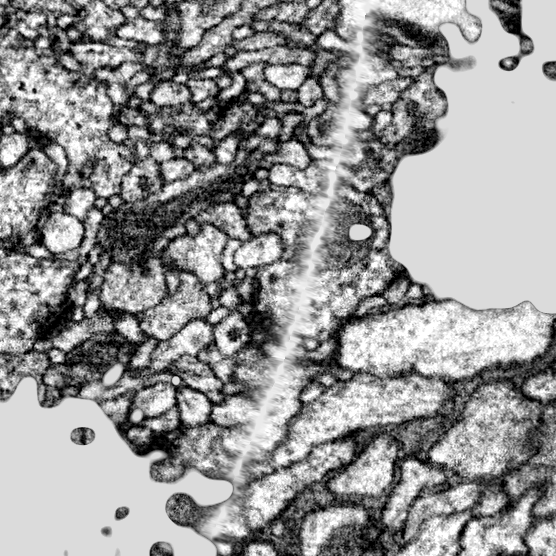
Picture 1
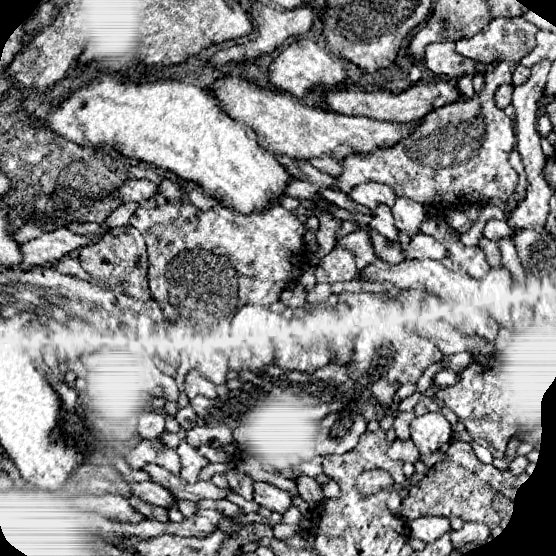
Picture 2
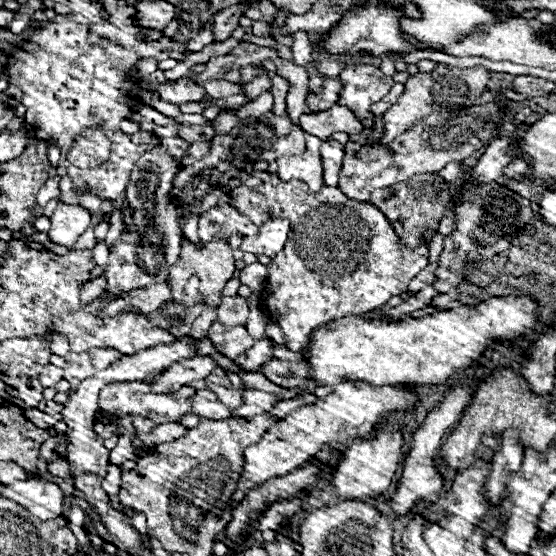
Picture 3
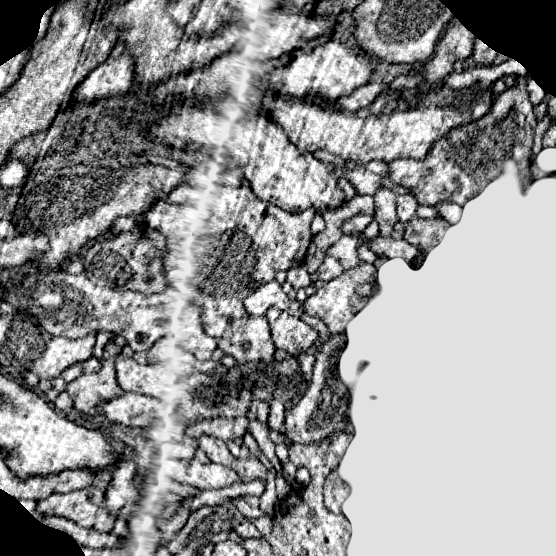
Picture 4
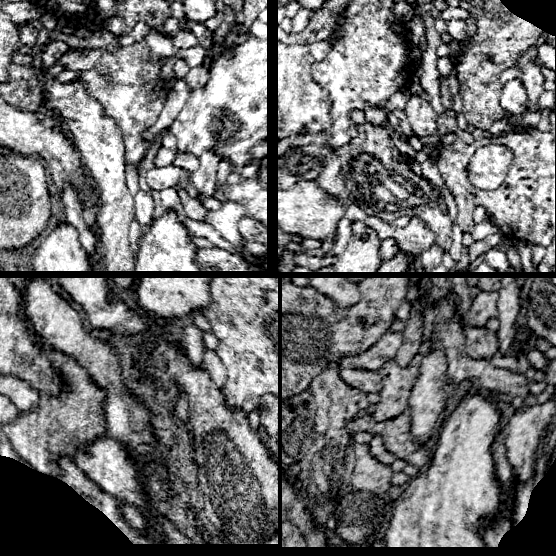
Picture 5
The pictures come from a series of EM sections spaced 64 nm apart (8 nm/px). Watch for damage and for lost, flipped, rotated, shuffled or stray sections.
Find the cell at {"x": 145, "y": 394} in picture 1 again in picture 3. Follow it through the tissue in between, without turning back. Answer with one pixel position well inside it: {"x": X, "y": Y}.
{"x": 197, "y": 368}

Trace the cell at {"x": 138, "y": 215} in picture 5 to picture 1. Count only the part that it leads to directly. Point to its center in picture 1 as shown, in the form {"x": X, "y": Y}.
{"x": 237, "y": 410}

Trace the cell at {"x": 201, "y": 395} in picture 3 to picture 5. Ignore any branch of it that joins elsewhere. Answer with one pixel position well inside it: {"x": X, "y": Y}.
{"x": 162, "y": 157}

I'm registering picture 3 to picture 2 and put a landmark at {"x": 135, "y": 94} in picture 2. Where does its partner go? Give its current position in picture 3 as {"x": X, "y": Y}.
{"x": 492, "y": 352}

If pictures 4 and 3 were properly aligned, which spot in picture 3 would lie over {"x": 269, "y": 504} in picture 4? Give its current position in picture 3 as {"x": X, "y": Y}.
{"x": 150, "y": 82}

